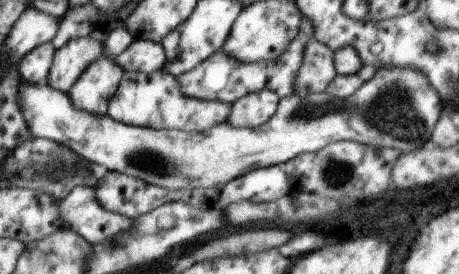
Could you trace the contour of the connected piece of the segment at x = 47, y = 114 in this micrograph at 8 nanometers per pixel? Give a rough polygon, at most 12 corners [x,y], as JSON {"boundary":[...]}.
{"boundary":[[421,72],[278,102],[261,127],[199,132],[75,110],[20,77],[31,136],[193,191],[328,143],[409,152],[443,108]]}

